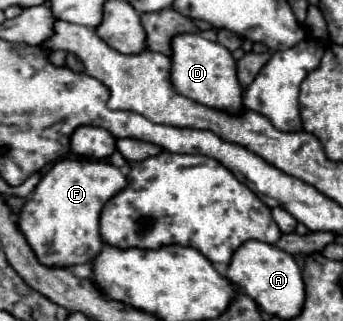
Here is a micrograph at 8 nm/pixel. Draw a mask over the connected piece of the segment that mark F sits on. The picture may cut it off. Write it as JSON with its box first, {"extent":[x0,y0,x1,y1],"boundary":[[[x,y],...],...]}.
{"extent":[18,159,126,267],"boundary":[[[62,159],[58,161],[36,185],[34,197],[30,197],[18,215],[18,229],[32,247],[36,259],[46,267],[72,267],[78,263],[90,263],[102,249],[102,237],[98,231],[98,217],[104,203],[126,187],[126,175],[106,163],[106,161],[88,161],[88,159]]]}

